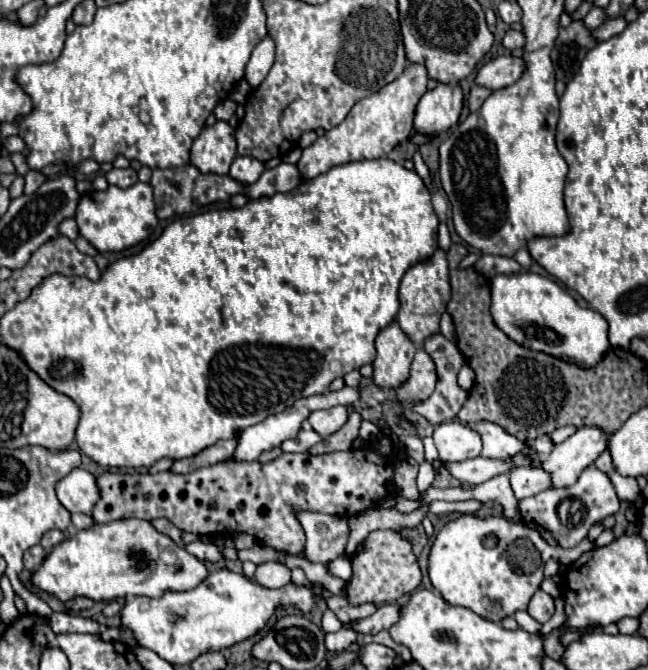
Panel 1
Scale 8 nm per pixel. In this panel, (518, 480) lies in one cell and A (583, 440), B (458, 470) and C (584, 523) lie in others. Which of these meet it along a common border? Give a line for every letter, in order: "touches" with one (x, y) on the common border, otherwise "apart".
A: touches (547, 474)
B: touches (519, 466)
C: touches (534, 494)

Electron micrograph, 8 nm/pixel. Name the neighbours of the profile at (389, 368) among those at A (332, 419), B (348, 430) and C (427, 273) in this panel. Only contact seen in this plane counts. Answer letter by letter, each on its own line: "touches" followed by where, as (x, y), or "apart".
A: apart
B: apart
C: touches (405, 334)

